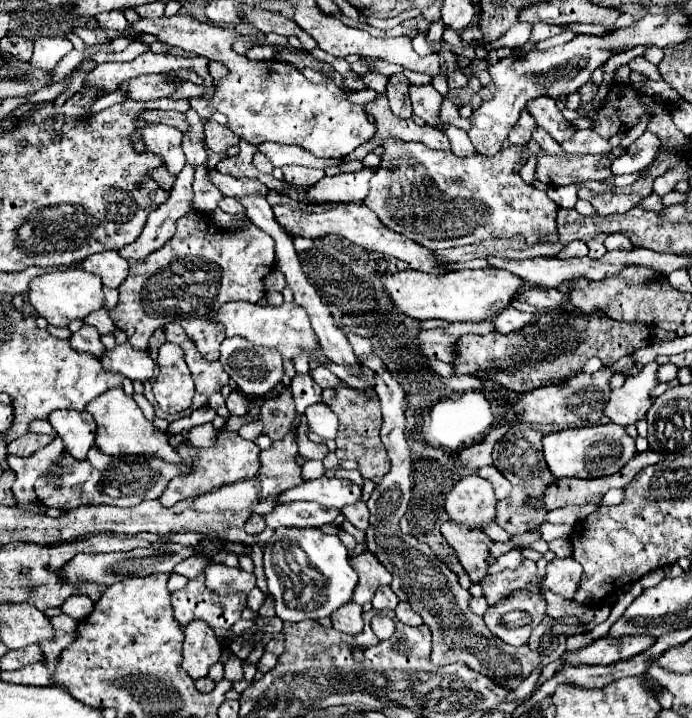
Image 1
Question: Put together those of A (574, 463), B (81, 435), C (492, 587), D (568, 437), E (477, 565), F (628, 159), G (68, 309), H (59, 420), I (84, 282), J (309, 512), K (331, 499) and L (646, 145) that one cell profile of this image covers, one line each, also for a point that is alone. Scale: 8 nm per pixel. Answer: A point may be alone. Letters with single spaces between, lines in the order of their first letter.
A D
B H
C
E
F L
G I
J
K

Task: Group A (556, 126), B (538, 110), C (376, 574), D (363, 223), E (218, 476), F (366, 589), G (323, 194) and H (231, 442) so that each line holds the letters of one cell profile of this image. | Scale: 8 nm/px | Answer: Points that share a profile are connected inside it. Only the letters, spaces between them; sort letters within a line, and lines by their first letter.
A B
C F
D
E H
G

